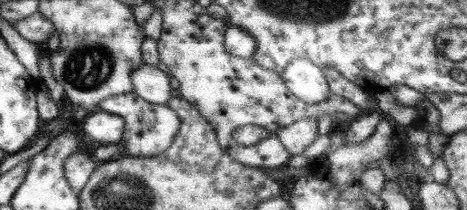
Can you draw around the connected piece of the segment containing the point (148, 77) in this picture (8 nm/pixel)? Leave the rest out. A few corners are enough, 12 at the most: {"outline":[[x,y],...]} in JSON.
{"outline":[[143,64],[131,75],[133,92],[151,104],[166,105],[172,80]]}

